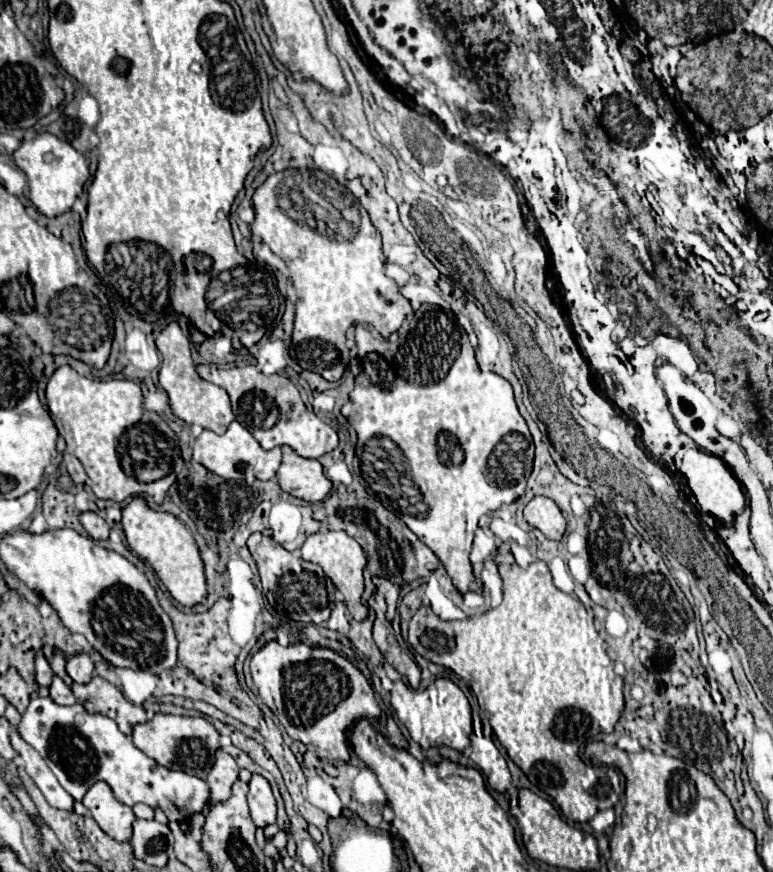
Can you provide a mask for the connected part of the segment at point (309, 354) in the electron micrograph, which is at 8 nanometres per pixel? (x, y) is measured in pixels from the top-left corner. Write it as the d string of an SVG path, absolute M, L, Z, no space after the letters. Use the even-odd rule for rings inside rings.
M282 170L272 174L252 196L256 218L250 226L253 254L258 263L267 264L267 251L271 250L280 256L288 270L292 284L298 294L296 302L296 324L292 342L290 338L290 356L304 368L318 372L328 382L336 382L342 378L348 366L348 346L346 346L346 330L358 322L368 322L384 338L394 334L404 318L412 312L410 302L400 294L398 284L386 276L386 264L382 254L382 238L380 232L370 222L368 212L354 198L354 194L336 182L332 176L320 170Z

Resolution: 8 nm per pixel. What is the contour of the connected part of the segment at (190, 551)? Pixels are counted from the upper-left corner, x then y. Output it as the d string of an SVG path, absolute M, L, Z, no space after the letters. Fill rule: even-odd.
M136 496L122 510L122 526L128 546L156 570L158 578L176 602L182 606L196 606L206 596L204 562L200 558L200 550L190 530L178 518L168 512L152 510L142 496Z

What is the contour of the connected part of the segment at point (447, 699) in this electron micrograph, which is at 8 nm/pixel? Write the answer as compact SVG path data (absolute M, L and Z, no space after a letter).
M438 678L432 688L428 686L424 691L413 689L398 680L392 688L392 706L396 710L398 720L408 728L410 738L415 740L421 748L430 746L450 746L458 752L470 748L470 732L472 732L472 718L470 718L470 704L464 692L448 678Z

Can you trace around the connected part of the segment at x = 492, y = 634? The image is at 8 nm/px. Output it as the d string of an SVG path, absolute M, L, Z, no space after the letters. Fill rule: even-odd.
M511 553L497 555L494 562L503 580L503 600L498 608L462 622L444 622L430 608L422 606L410 620L408 642L422 658L454 670L470 684L480 709L488 714L492 730L512 762L534 786L558 804L568 820L584 824L598 812L598 800L585 789L597 783L598 770L580 759L582 766L576 776L570 758L578 756L576 752L590 736L594 738L614 730L624 710L622 678L614 674L614 662L606 654L604 644L598 642L598 632L590 626L582 602L554 586L544 562L532 562L528 568L520 568Z

